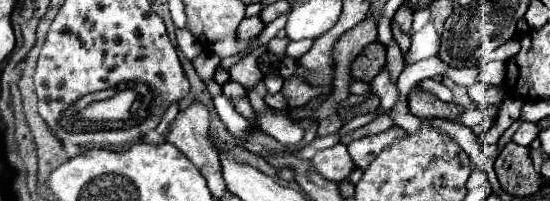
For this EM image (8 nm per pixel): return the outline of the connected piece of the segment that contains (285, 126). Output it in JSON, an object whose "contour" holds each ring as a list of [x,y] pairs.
{"contour":[[[257,113],[257,123],[261,131],[275,137],[285,147],[297,147],[303,141],[301,127],[293,125],[287,115],[269,115],[269,113]]]}

